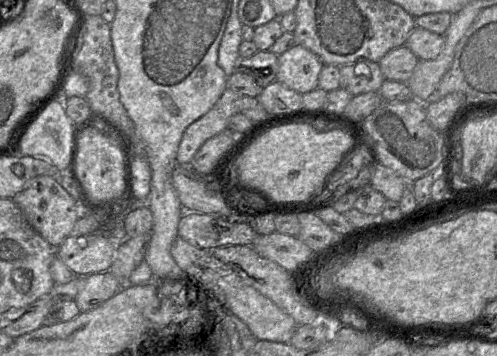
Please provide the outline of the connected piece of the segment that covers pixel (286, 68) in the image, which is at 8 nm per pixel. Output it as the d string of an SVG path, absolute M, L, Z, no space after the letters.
M298 44L278 56L276 80L300 93L318 88L318 77L324 64L310 50Z

